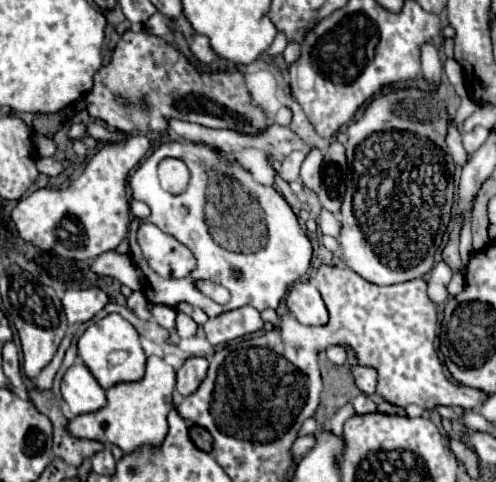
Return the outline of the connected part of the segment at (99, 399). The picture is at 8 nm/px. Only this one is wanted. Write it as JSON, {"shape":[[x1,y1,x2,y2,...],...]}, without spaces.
{"shape":[[81,361,67,369,61,381,61,395,73,415,91,413,105,405,105,391]]}

